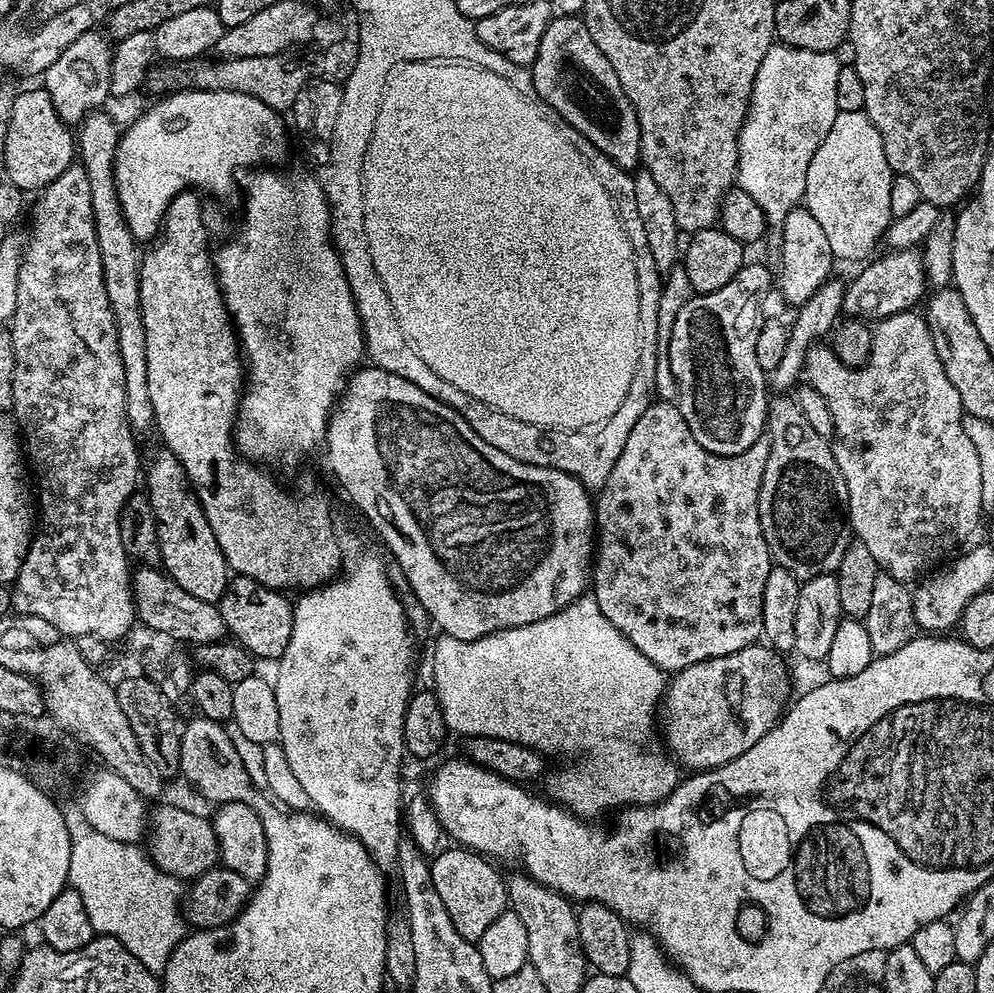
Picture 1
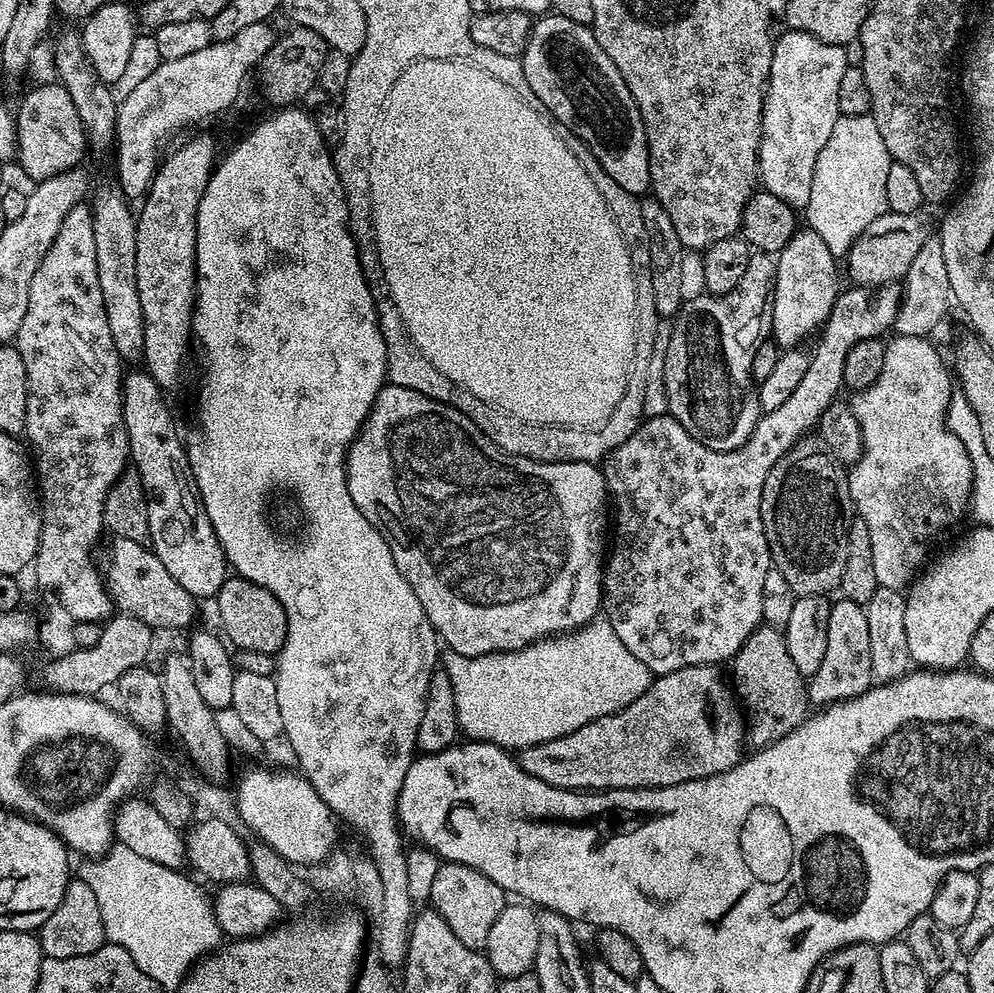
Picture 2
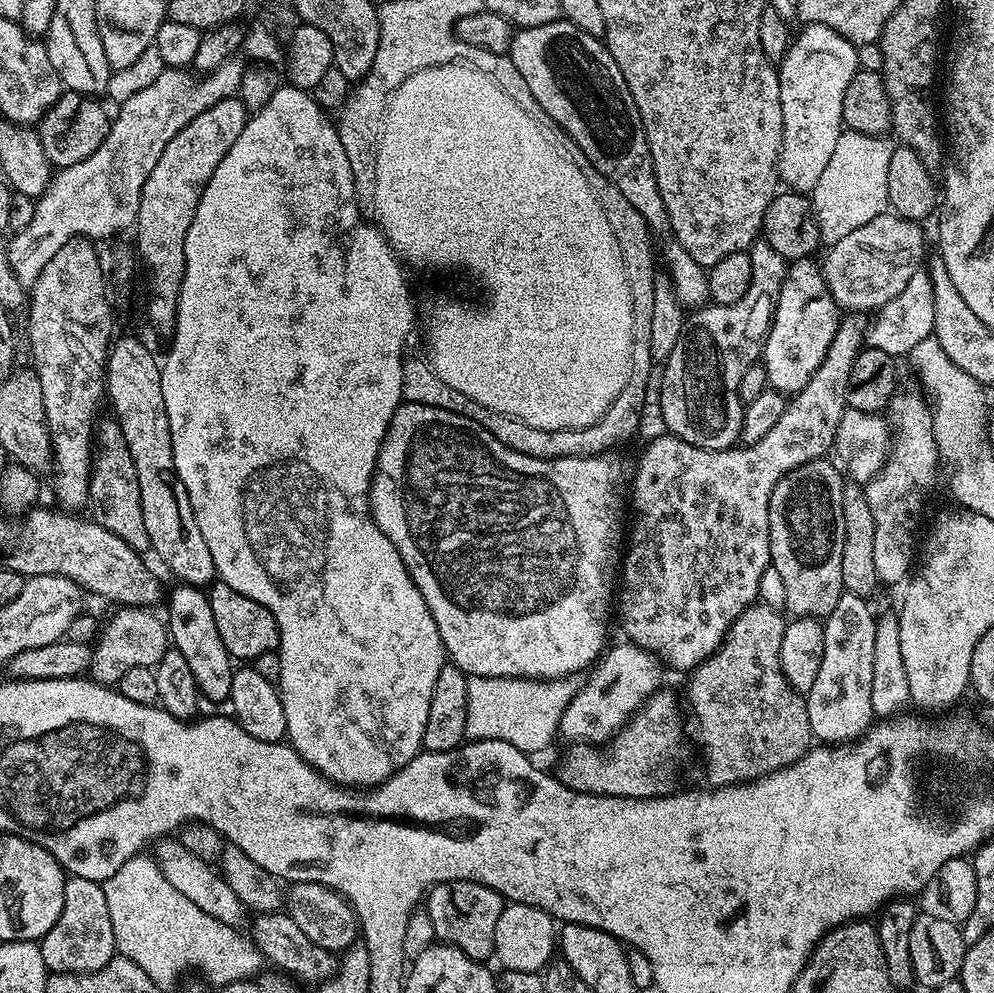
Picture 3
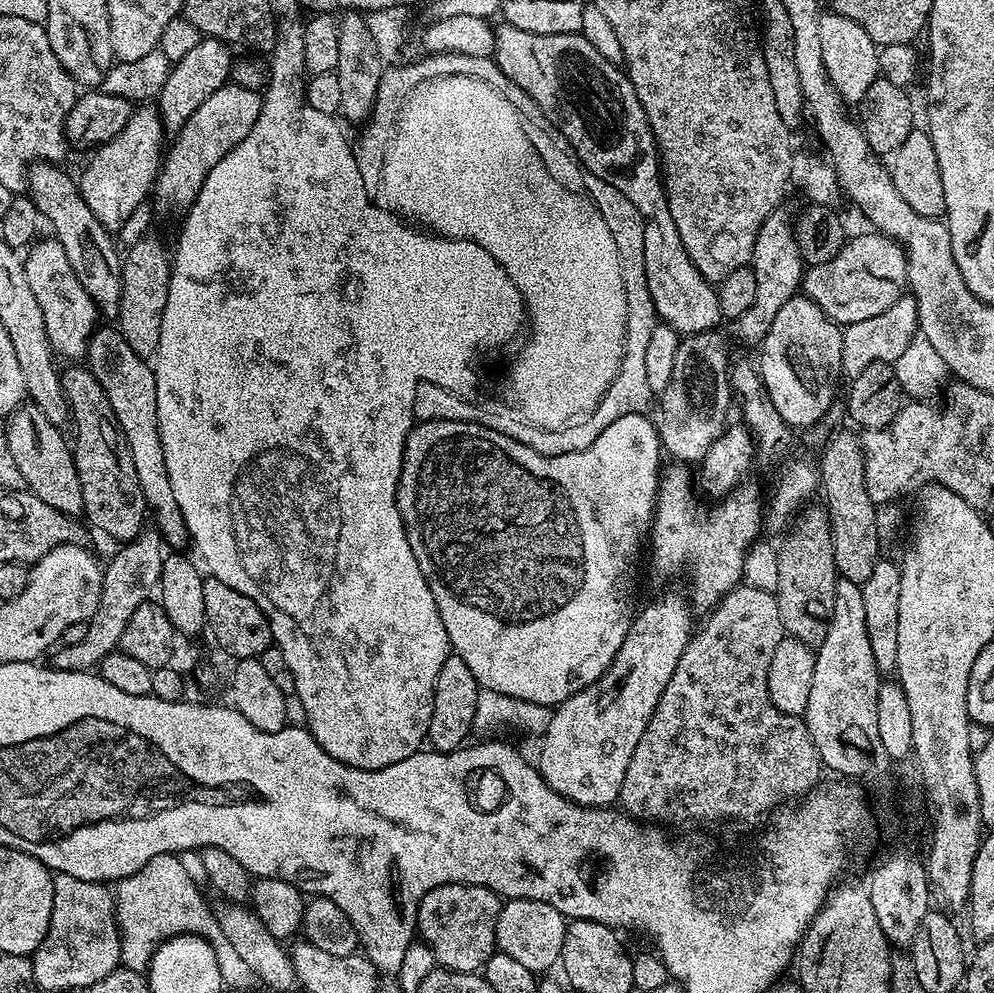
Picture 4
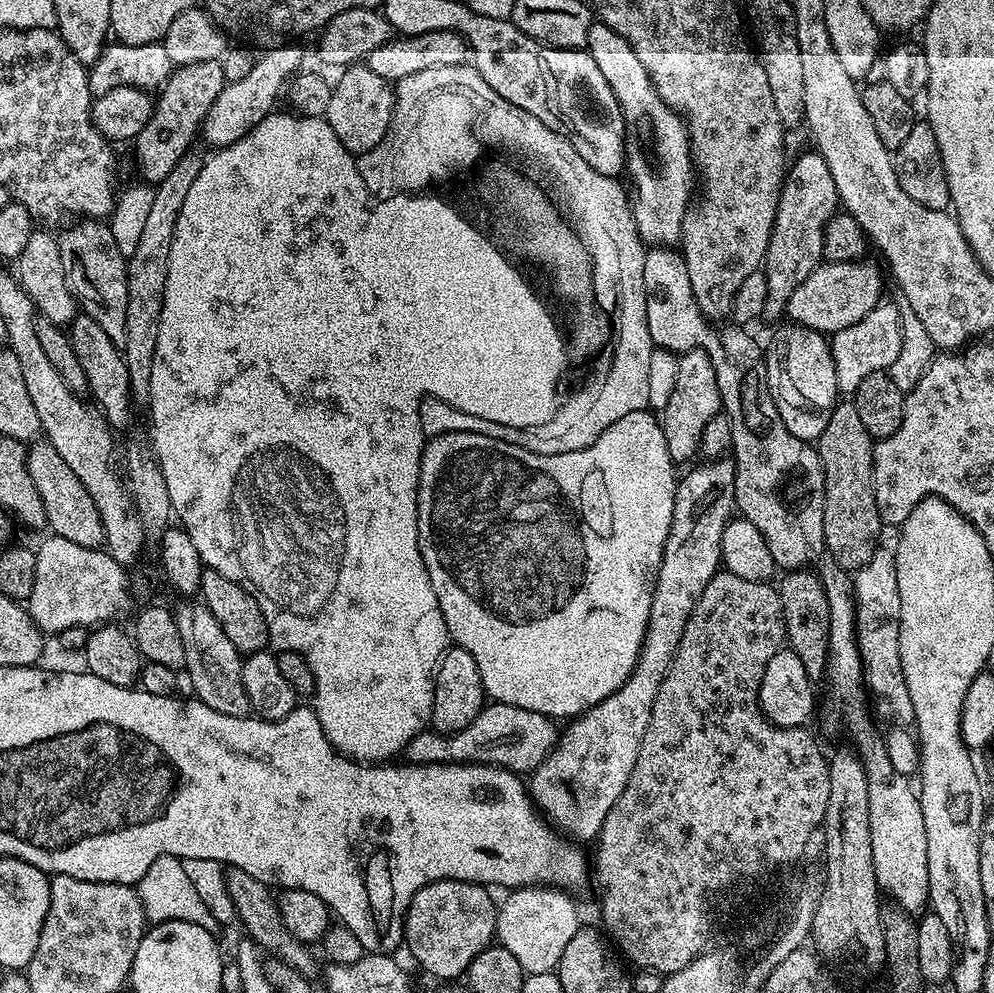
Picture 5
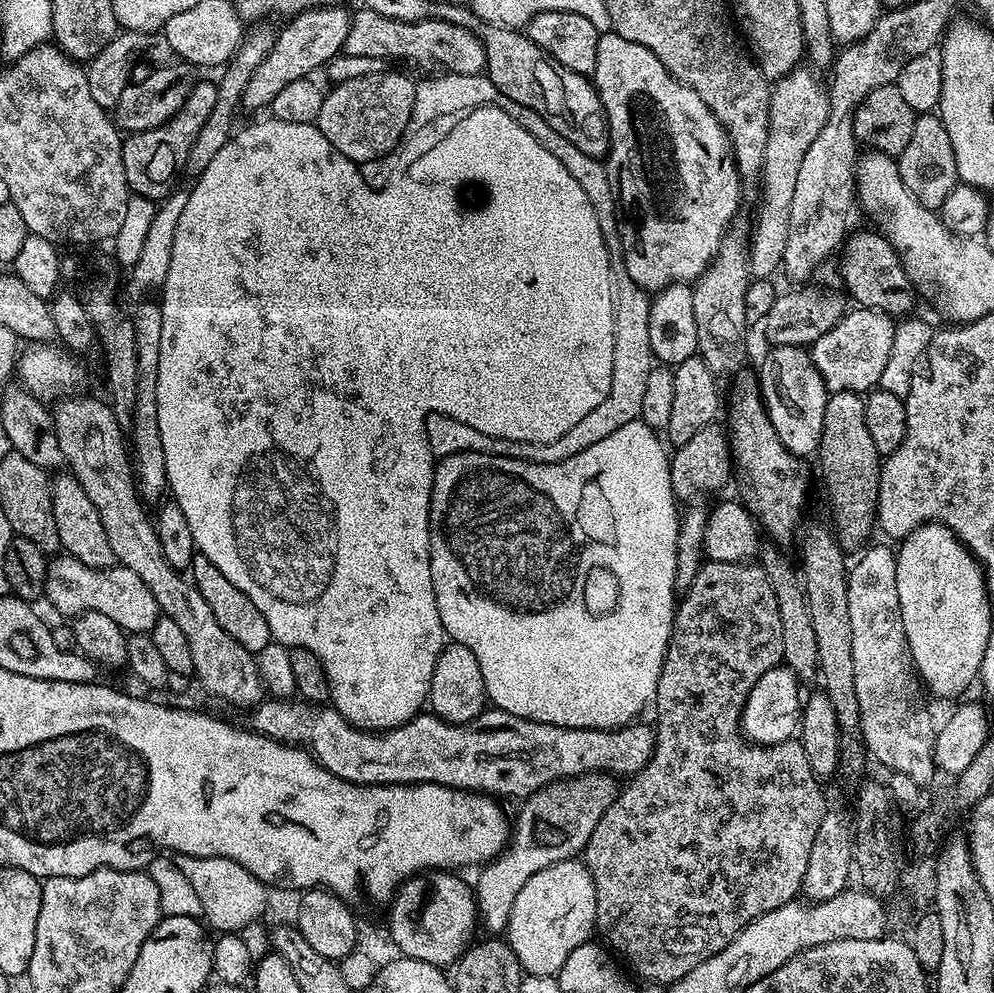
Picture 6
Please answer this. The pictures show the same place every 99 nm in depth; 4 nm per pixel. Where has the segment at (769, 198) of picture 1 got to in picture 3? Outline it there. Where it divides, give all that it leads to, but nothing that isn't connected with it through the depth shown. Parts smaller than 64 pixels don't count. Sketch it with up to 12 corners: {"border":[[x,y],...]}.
{"border":[[804,24],[779,61],[778,176],[811,194],[844,128],[857,45]]}

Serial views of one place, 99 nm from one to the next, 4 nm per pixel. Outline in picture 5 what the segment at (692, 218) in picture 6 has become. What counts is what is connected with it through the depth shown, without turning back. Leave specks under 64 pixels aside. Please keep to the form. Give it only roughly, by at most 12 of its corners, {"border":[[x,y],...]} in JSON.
{"border":[[630,42],[586,51],[628,124],[640,240],[679,245],[698,184],[688,125]]}

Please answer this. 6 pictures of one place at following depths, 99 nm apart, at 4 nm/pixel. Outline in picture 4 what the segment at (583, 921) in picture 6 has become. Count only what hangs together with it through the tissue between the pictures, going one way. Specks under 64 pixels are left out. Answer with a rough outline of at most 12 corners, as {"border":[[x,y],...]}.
{"border":[[508,900],[496,946],[526,970],[557,967],[566,918],[537,900]]}

